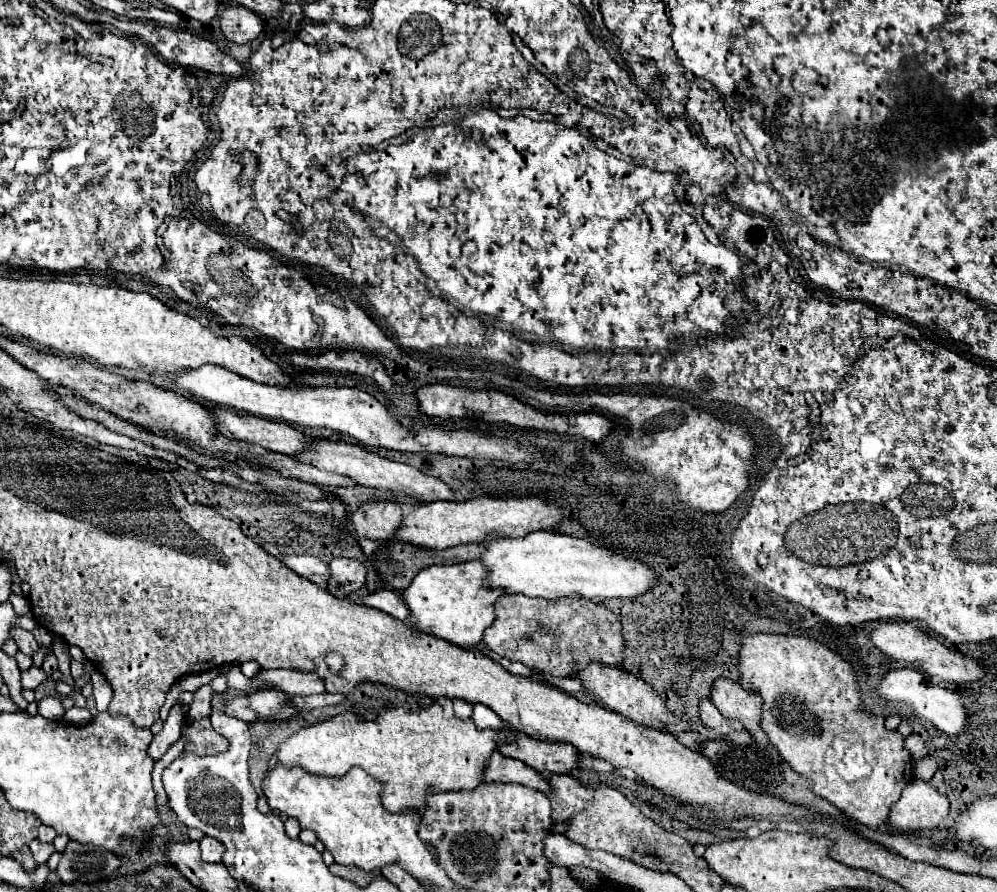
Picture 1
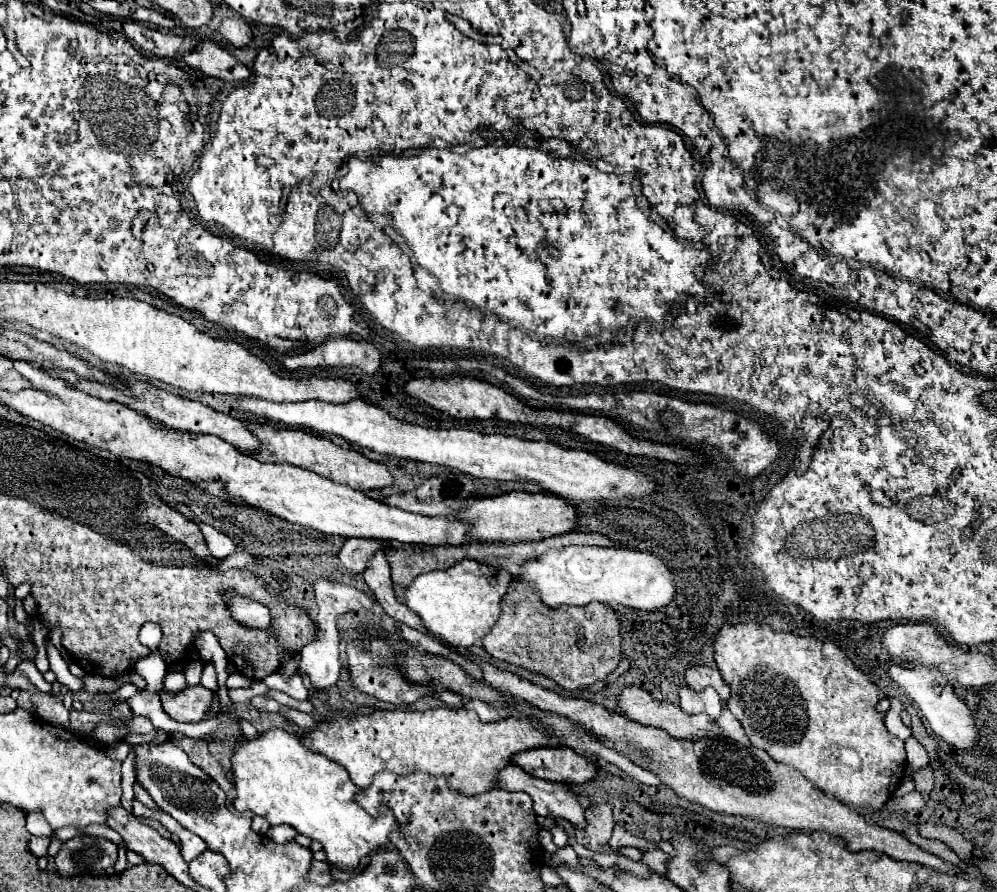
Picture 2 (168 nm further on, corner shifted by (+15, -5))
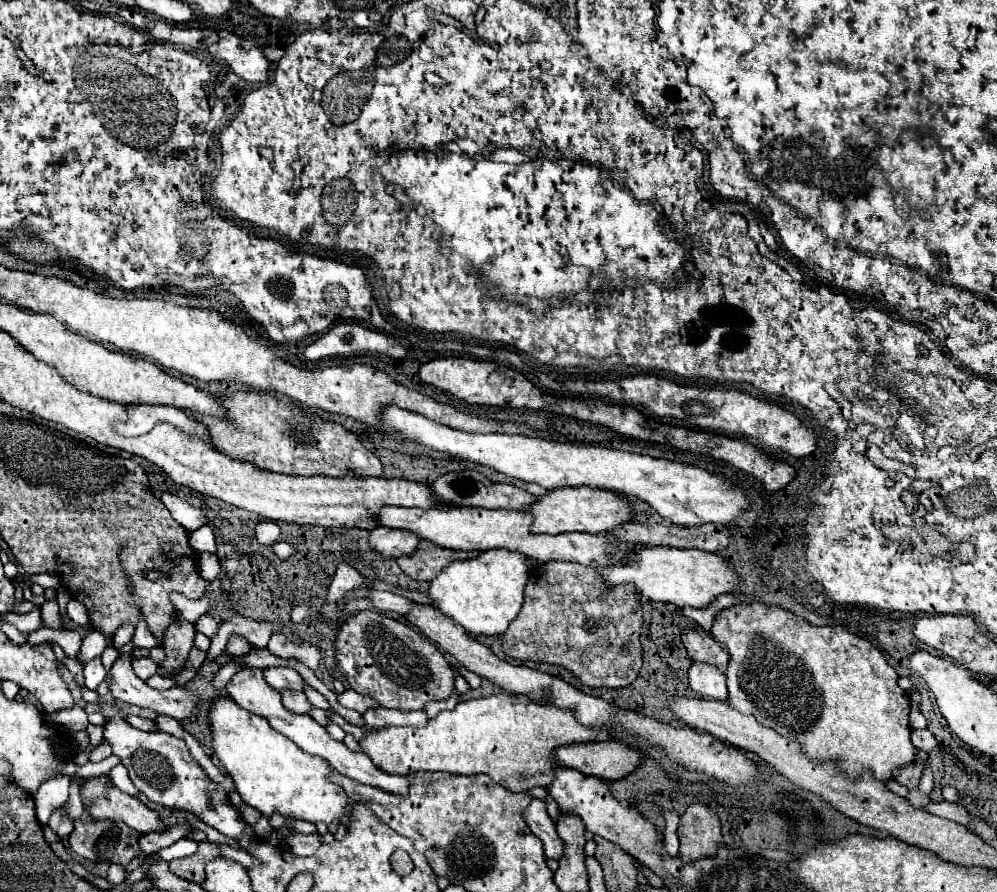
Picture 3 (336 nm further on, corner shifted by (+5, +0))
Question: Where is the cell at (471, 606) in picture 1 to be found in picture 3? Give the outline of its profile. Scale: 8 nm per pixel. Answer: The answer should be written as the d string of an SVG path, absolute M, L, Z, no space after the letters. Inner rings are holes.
M490 549L482 551L474 559L450 563L448 567L444 567L442 573L434 581L430 581L428 597L442 615L464 627L470 637L502 635L522 607L526 581L526 557L506 549Z

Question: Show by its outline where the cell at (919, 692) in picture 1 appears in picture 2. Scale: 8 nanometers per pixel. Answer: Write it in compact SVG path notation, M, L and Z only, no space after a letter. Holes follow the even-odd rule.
M890 666L890 678L916 702L916 706L926 716L930 728L948 744L968 750L974 748L978 742L978 730L974 724L972 710L968 704L954 692L954 686L950 684L946 676L942 676L937 670L928 668L904 668L904 666Z

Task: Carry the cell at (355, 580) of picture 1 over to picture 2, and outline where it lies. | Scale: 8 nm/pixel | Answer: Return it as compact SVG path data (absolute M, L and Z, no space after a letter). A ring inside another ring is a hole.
M348 538L344 542L344 548L340 550L340 560L350 572L358 574L358 572L364 572L364 566L368 566L368 560L376 554L376 550L380 552L382 548L384 548L382 540Z

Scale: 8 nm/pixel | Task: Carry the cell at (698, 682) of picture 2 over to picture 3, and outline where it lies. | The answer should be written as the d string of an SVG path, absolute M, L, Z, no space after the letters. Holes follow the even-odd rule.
M690 629L690 631L684 631L682 643L684 643L684 647L686 647L686 651L688 651L688 655L690 655L692 661L696 661L696 663L708 663L708 665L720 669L722 673L726 671L730 657L720 647L720 643L716 643L712 639L712 635L704 635L700 631Z

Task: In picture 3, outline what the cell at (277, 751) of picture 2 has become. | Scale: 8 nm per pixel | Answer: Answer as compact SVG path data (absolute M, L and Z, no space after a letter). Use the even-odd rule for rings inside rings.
M218 697L212 711L214 753L224 763L228 775L234 779L242 801L262 815L280 813L284 817L302 819L310 823L338 823L350 811L350 797L346 791L330 781L332 765L326 759L304 753L294 741L272 729L272 725L238 707L228 697Z

